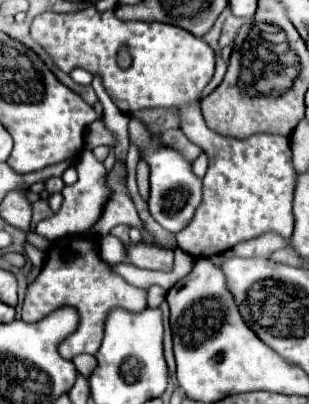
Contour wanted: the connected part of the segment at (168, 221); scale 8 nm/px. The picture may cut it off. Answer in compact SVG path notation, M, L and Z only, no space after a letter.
M130 117L128 123L128 135L130 143L138 147L142 159L150 167L150 213L152 217L170 233L178 233L184 229L184 219L192 219L194 211L202 203L202 179L192 173L192 163L182 157L182 153L172 151L170 147L164 147L158 137L154 137L148 127L136 119Z

